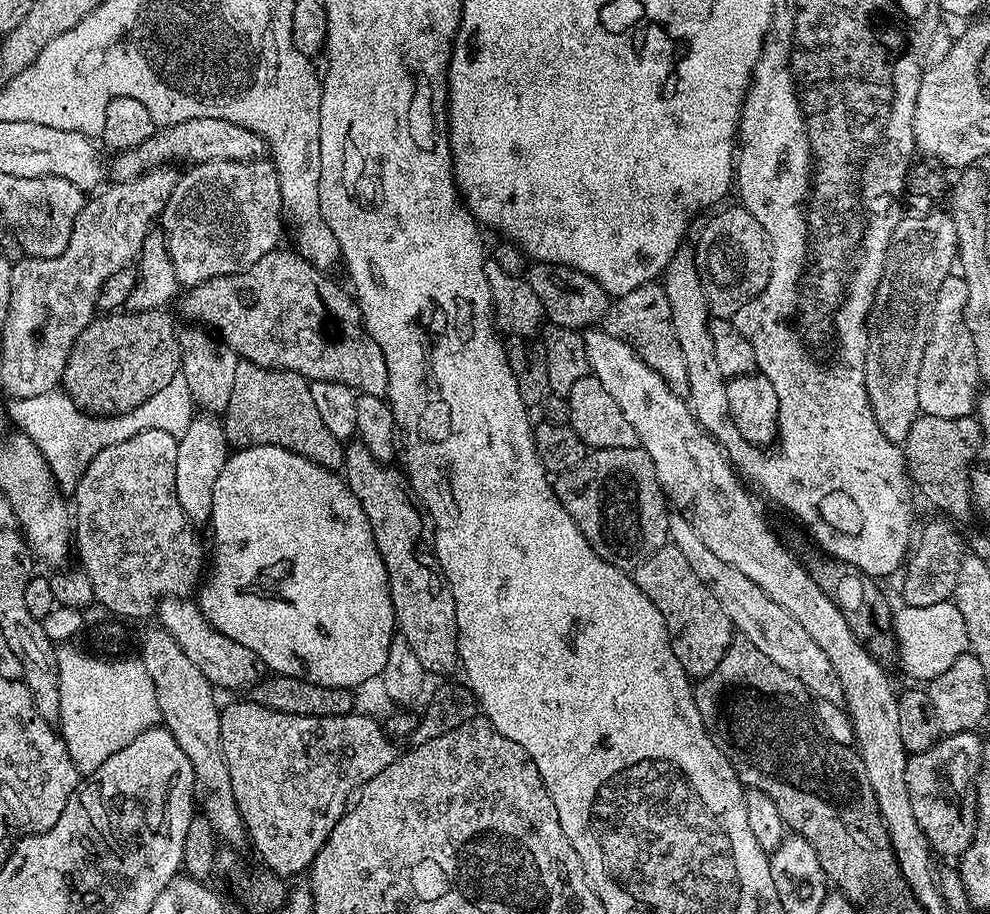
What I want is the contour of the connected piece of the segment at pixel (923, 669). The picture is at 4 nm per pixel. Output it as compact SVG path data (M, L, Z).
M952 602L903 611L897 611L894 616L898 661L900 660L901 666L904 667L905 674L916 679L913 681L931 682L938 674L942 674L942 670L950 670L950 666L954 666L957 655L965 651L966 630L962 622L962 614L956 612L955 603Z

